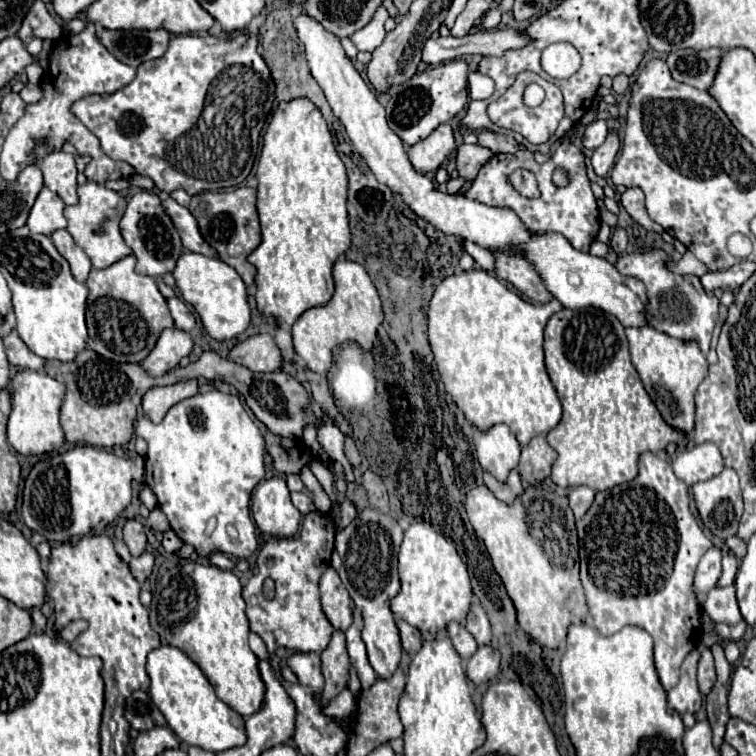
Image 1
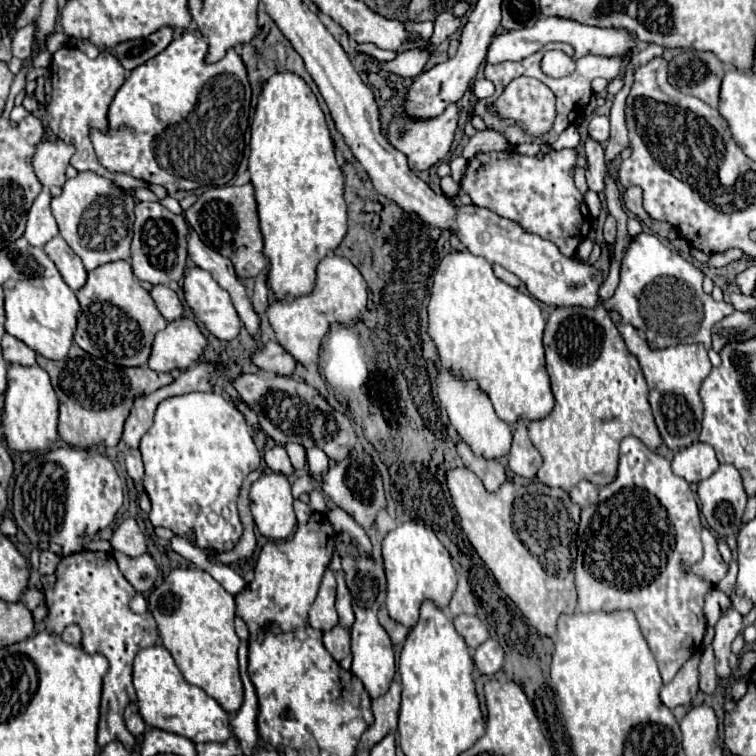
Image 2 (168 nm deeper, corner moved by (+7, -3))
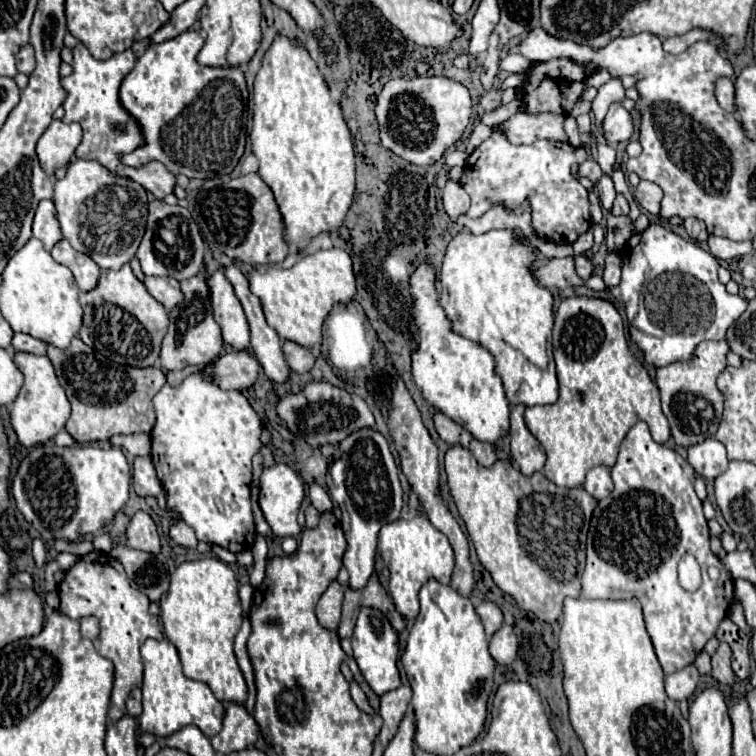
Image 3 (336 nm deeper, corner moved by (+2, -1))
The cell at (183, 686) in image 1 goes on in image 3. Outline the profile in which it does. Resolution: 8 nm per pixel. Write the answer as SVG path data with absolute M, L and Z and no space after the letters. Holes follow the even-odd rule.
M146 640L142 646L144 660L144 684L142 684L142 714L140 714L140 730L150 732L156 738L166 738L176 730L194 724L202 730L204 736L212 738L222 730L224 706L208 684L190 680L182 674L182 664L176 646L170 640Z

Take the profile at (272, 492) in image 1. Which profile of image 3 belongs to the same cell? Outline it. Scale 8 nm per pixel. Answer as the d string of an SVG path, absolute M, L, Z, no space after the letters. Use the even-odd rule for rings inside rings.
M274 464L272 468L266 468L260 476L260 496L258 504L262 508L262 514L266 522L270 524L274 536L284 538L284 536L298 536L302 532L302 526L298 524L298 510L304 500L304 484L300 476L286 464Z

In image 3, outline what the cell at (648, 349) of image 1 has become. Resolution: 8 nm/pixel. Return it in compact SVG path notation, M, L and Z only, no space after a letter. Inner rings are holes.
M724 340L700 342L690 360L660 366L656 370L656 384L662 396L662 412L670 422L676 446L688 448L714 436L716 426L720 424L722 402L724 402L724 398L720 398L720 390L716 390L716 378L726 368L726 354L728 354L728 344Z

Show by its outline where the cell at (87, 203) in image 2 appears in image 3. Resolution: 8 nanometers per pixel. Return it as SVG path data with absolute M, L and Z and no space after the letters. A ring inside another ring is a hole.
M74 158L62 180L54 184L54 206L58 212L60 228L70 246L82 254L88 254L100 268L118 270L130 262L144 236L148 200L146 190L106 170L94 160Z

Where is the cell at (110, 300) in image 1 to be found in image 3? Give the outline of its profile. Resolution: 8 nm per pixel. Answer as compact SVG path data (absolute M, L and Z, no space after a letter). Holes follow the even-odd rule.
M130 264L120 270L102 270L98 286L90 292L80 292L80 304L84 308L84 324L80 328L84 344L126 366L148 368L158 362L160 342L168 330L168 312L134 276Z

